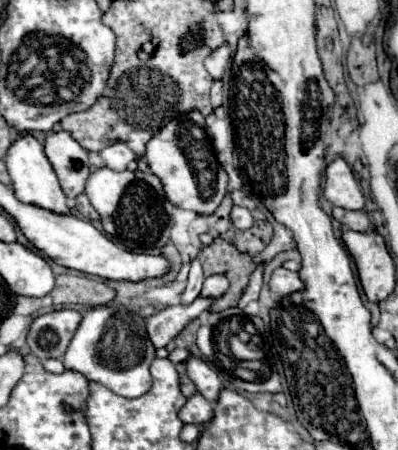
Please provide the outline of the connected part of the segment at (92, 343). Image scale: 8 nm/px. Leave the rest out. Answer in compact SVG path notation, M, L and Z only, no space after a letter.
M97 307L83 315L83 321L69 343L63 365L81 373L87 381L97 381L121 397L141 397L151 389L149 365L155 359L155 347L147 337L145 321L127 309Z

